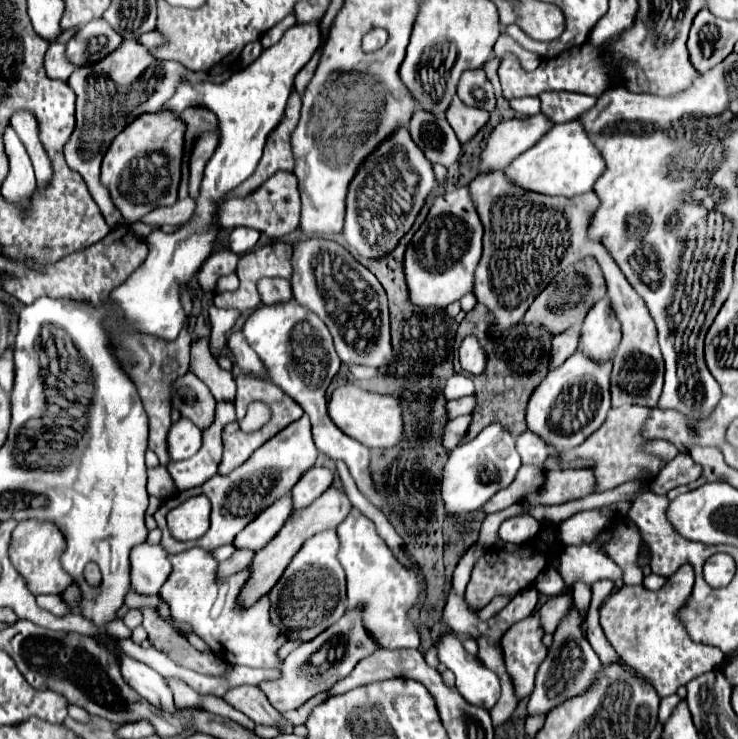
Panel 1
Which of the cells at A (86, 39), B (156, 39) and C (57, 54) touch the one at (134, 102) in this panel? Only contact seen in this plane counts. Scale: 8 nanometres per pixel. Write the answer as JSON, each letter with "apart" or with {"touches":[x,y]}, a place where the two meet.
{"A":{"touches":[101,58]},"B":{"touches":[143,44]},"C":{"touches":[70,75]}}

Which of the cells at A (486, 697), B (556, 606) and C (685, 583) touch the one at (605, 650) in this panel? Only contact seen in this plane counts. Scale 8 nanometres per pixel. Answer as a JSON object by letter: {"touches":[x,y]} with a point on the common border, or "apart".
{"A":"apart","B":"apart","C":{"touches":[608,640]}}

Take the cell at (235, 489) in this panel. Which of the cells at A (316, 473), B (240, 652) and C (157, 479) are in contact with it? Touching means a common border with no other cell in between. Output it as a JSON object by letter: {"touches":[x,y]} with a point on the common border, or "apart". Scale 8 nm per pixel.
{"A":{"touches":[301,476]},"B":{"touches":[190,549]},"C":{"touches":[169,496]}}

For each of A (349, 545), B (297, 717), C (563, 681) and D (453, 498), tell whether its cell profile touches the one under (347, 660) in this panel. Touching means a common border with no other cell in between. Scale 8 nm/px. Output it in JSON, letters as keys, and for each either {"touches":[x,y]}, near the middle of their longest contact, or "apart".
{"A":{"touches":[364,623]},"B":{"touches":[303,702]},"C":"apart","D":"apart"}

